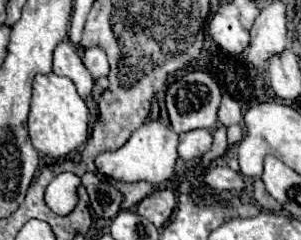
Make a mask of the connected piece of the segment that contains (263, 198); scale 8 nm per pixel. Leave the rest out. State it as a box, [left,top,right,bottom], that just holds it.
[253,178,281,212]

